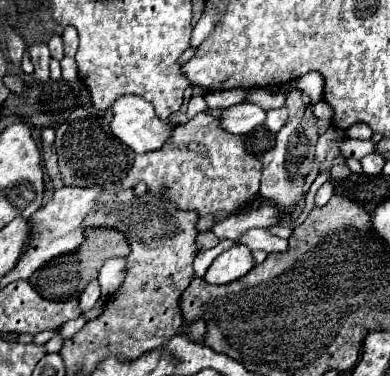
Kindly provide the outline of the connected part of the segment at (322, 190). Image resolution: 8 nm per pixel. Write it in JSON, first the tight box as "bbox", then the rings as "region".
{"bbox":[315,181,333,205],"region":[[[325,181],[321,187],[319,187],[319,191],[317,191],[317,195],[315,195],[315,205],[325,205],[329,199],[331,199],[331,195],[333,195],[333,183],[331,181]]]}

